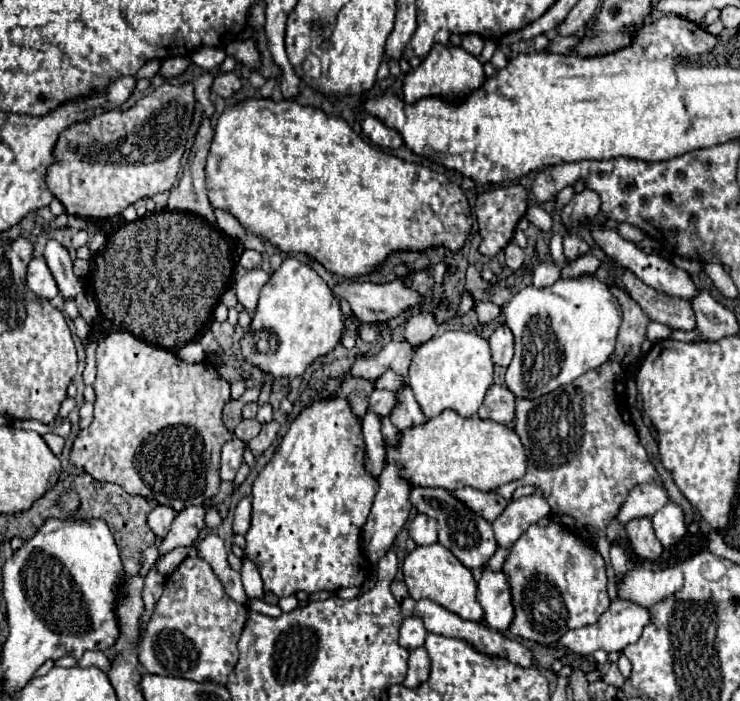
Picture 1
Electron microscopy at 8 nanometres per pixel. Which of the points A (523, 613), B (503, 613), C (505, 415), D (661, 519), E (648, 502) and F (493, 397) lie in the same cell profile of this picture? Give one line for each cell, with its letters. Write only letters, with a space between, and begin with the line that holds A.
A
B
C F
D
E

